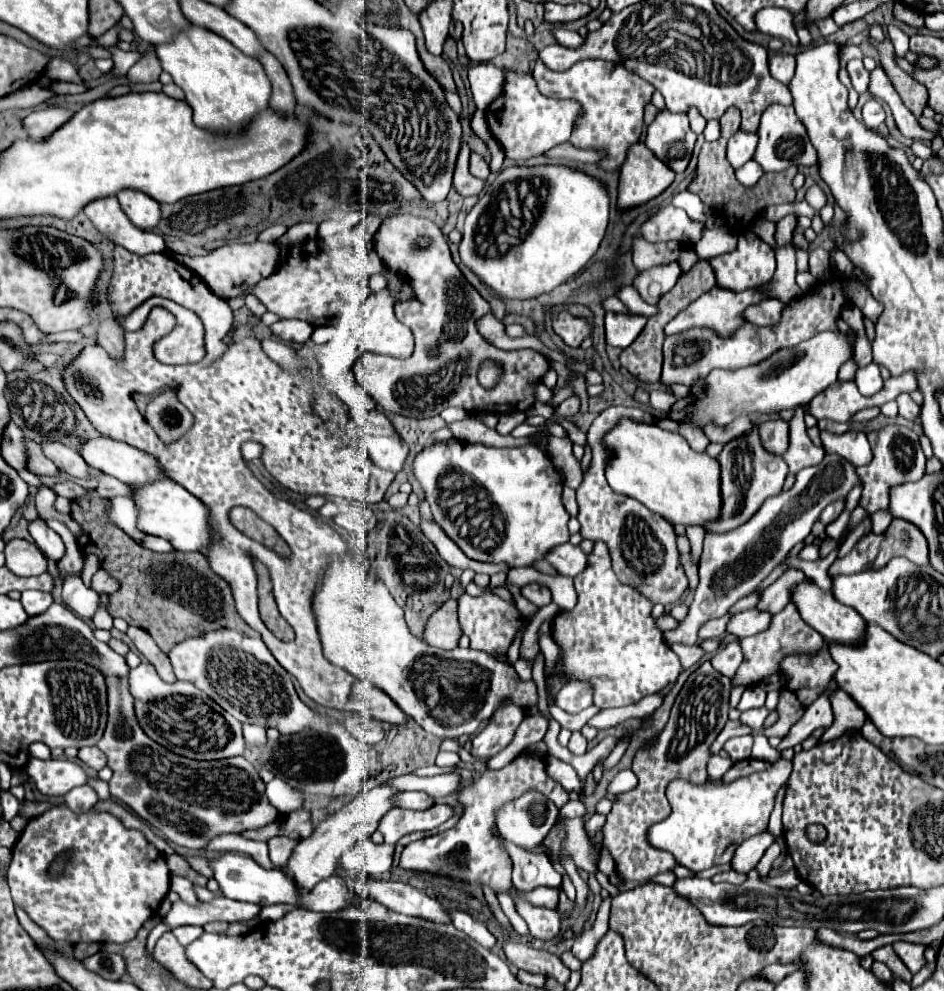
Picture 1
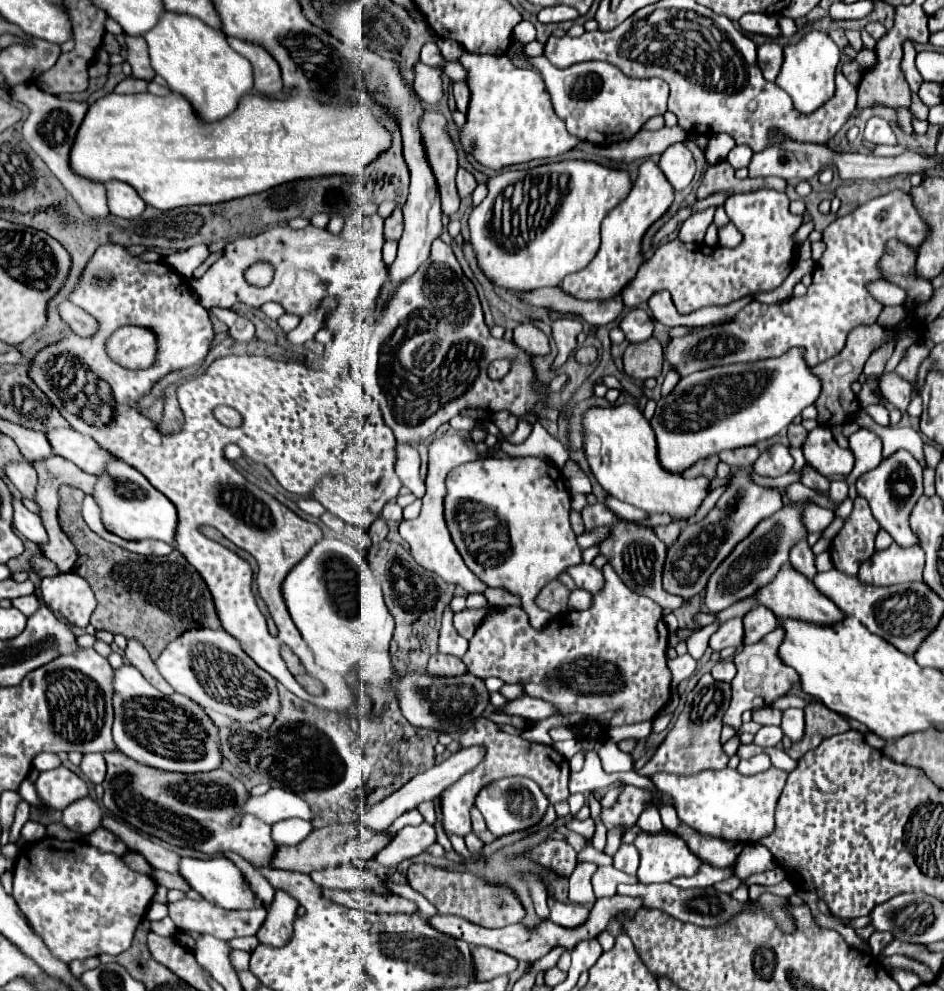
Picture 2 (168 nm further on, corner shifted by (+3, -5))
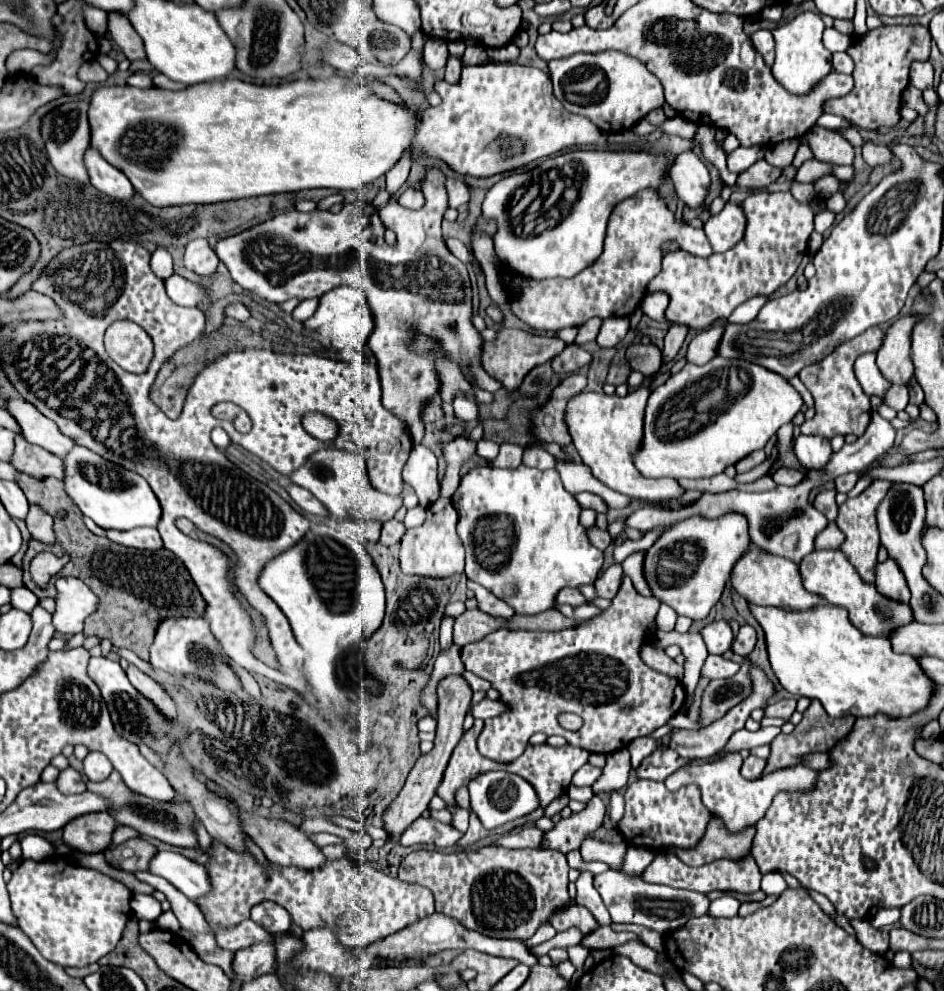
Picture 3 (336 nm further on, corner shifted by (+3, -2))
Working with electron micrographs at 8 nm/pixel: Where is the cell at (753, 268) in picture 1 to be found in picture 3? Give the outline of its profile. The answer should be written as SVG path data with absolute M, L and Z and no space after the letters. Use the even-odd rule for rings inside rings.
M767 190L749 194L741 202L741 208L747 218L745 236L725 254L699 258L685 250L673 250L663 256L663 268L647 284L647 290L665 292L669 296L665 316L670 322L681 322L699 330L709 326L713 320L727 320L747 298L773 294L799 268L813 232L815 214L811 208L795 202L791 192Z

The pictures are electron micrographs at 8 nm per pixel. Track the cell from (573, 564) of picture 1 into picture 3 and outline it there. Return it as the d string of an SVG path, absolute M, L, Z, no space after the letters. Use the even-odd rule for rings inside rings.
M613 564L613 566L605 568L605 570L601 572L601 576L597 576L597 580L595 580L597 596L611 600L611 598L617 594L617 590L619 590L621 576L623 576L623 568L621 568L619 564Z

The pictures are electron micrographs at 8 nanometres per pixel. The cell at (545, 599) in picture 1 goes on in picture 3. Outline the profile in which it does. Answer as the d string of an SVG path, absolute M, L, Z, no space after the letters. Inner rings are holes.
M563 588L557 594L557 600L555 600L555 606L561 606L561 604L579 606L579 604L585 604L585 598L583 598L583 594L577 588Z

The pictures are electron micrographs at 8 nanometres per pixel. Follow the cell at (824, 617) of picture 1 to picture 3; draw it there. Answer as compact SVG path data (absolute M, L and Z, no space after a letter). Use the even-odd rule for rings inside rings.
M751 546L749 552L733 568L731 584L749 604L779 606L779 608L789 608L789 610L805 610L805 608L815 608L817 604L821 604L821 596L805 592L801 584L799 564L785 560L781 556L757 552L755 546Z

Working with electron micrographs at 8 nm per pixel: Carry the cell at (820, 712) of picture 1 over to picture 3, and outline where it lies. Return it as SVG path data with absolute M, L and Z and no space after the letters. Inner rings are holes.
M735 752L735 754L727 754L721 760L711 762L711 764L679 768L671 776L665 778L665 786L669 790L677 790L683 784L697 784L701 790L701 800L703 800L705 808L709 808L711 818L719 818L729 832L737 834L749 826L755 826L757 820L761 820L761 816L765 816L765 812L777 792L781 792L781 790L809 790L809 788L813 788L813 784L817 780L815 770L809 770L801 765L769 772L757 780L743 778L739 768L741 768L741 756Z

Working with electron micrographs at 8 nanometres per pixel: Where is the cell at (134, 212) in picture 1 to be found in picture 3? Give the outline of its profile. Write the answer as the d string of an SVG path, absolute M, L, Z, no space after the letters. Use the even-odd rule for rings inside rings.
M87 148L85 152L85 166L89 170L91 184L107 194L113 200L131 200L135 196L135 190L125 174L121 174L117 168L113 168L107 160L101 158L101 154L93 148Z

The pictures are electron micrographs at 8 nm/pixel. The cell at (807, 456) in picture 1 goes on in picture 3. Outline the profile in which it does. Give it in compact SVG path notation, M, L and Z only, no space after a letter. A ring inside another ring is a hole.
M823 488L821 492L817 492L815 500L813 500L813 506L823 512L827 516L829 522L835 522L837 518L837 504L835 504L835 490L829 490L829 488Z

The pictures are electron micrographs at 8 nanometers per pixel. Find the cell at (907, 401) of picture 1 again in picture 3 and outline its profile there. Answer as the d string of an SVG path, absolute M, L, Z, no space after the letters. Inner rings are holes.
M922 316L899 318L885 334L885 342L877 352L877 366L891 384L907 386L909 378L913 376L909 336L911 336L911 328L921 318Z

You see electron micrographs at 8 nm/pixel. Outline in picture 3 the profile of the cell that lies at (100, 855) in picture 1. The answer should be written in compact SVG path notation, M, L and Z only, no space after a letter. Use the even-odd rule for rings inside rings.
M47 858L41 862L23 860L13 872L7 884L11 908L19 920L19 928L31 938L37 950L59 966L87 966L109 954L121 940L123 928L131 916L133 892L119 880L79 864L71 864L65 858Z

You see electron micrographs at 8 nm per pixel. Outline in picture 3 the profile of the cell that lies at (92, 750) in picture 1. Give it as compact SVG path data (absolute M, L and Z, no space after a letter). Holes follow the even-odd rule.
M89 752L83 760L83 772L91 782L101 782L111 774L113 766L109 764L109 758L99 752Z

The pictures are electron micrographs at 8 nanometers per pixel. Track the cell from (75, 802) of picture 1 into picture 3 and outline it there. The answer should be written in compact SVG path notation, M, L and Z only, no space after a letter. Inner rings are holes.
M91 812L89 816L77 816L63 828L63 840L81 852L103 852L111 842L111 832L117 826L111 814Z

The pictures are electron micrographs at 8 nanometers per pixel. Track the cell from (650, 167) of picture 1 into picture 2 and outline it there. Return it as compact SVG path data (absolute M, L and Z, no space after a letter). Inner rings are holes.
M647 159L639 167L639 177L627 199L619 203L615 209L611 209L609 215L603 219L599 253L589 263L589 267L585 267L579 273L567 275L559 283L561 291L575 299L585 299L585 301L607 301L619 295L643 265L643 255L641 255L643 235L657 219L661 219L667 213L671 203L673 203L673 187L669 187L669 181L665 179L663 171L651 159Z

